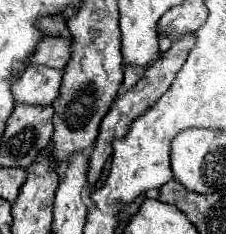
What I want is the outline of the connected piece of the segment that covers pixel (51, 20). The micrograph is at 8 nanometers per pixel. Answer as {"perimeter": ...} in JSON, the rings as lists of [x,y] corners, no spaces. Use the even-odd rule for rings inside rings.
{"perimeter":[[[61,16],[41,18],[41,28],[51,36],[61,36],[63,32],[67,32],[67,24],[65,24],[65,20]]]}

